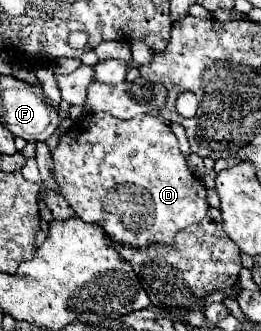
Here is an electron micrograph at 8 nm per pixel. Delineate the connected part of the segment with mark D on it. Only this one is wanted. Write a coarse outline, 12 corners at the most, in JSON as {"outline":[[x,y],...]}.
{"outline":[[86,114],[52,168],[84,222],[172,244],[208,212],[162,118]]}

